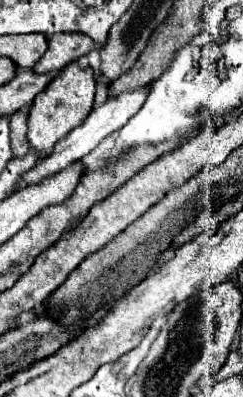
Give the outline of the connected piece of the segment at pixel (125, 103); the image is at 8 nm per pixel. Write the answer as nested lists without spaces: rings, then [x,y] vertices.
[[[148,83],[148,87],[138,87],[138,91],[126,91],[126,95],[118,95],[118,99],[108,99],[104,105],[94,107],[94,111],[90,113],[90,117],[88,117],[80,127],[76,127],[74,131],[70,131],[70,133],[54,147],[52,155],[42,157],[42,159],[38,161],[38,165],[22,177],[22,181],[20,181],[18,187],[34,185],[34,183],[42,181],[44,177],[48,177],[48,175],[52,175],[52,173],[64,169],[64,167],[70,165],[72,161],[78,161],[78,159],[82,159],[84,155],[88,155],[104,137],[108,137],[110,133],[122,129],[122,127],[128,123],[128,119],[136,115],[136,111],[138,111],[138,109],[142,107],[142,103],[146,101],[146,91],[150,91],[150,83]]]

